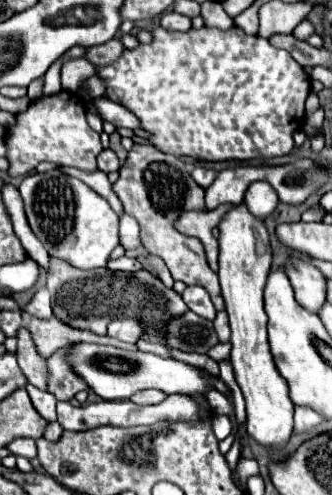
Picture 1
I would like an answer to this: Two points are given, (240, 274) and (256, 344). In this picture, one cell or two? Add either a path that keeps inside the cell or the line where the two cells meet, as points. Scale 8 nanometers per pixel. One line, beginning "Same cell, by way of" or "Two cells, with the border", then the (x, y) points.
Same cell, by way of (245, 310)

